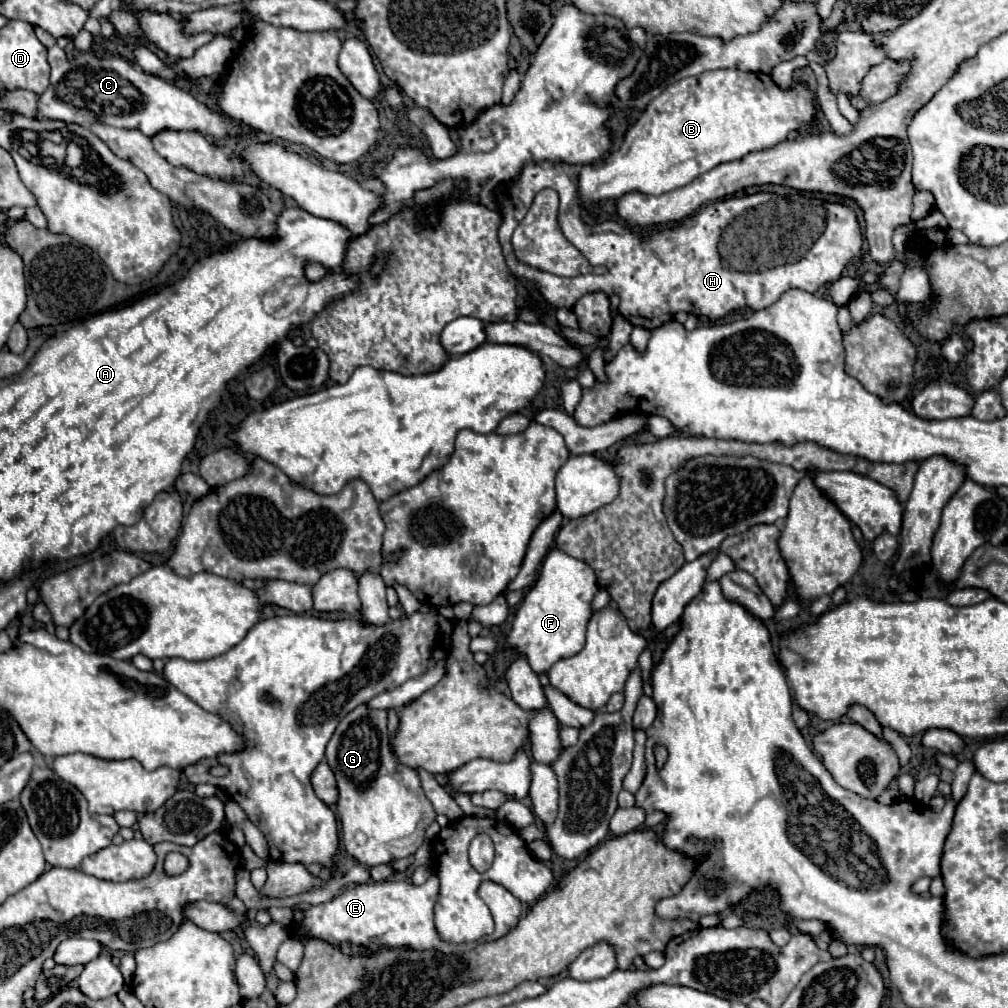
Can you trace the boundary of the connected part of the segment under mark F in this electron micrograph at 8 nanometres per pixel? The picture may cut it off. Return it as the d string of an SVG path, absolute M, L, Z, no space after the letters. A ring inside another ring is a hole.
M554 548L544 560L536 584L520 602L512 630L506 638L506 650L502 650L502 654L498 654L494 660L496 670L502 674L506 666L500 664L510 662L516 654L524 654L532 670L542 674L548 672L554 662L580 652L582 644L586 642L586 624L592 616L592 600L596 592L598 582L594 570L586 562L566 556Z

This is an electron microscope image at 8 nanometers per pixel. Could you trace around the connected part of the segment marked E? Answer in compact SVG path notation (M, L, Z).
M432 874L424 884L416 886L408 880L368 882L344 888L330 902L310 906L306 914L306 928L314 938L322 938L334 946L340 942L358 946L388 946L388 948L414 948L414 950L444 950L450 952L452 944L438 936L434 924L434 904L438 902L438 876Z

